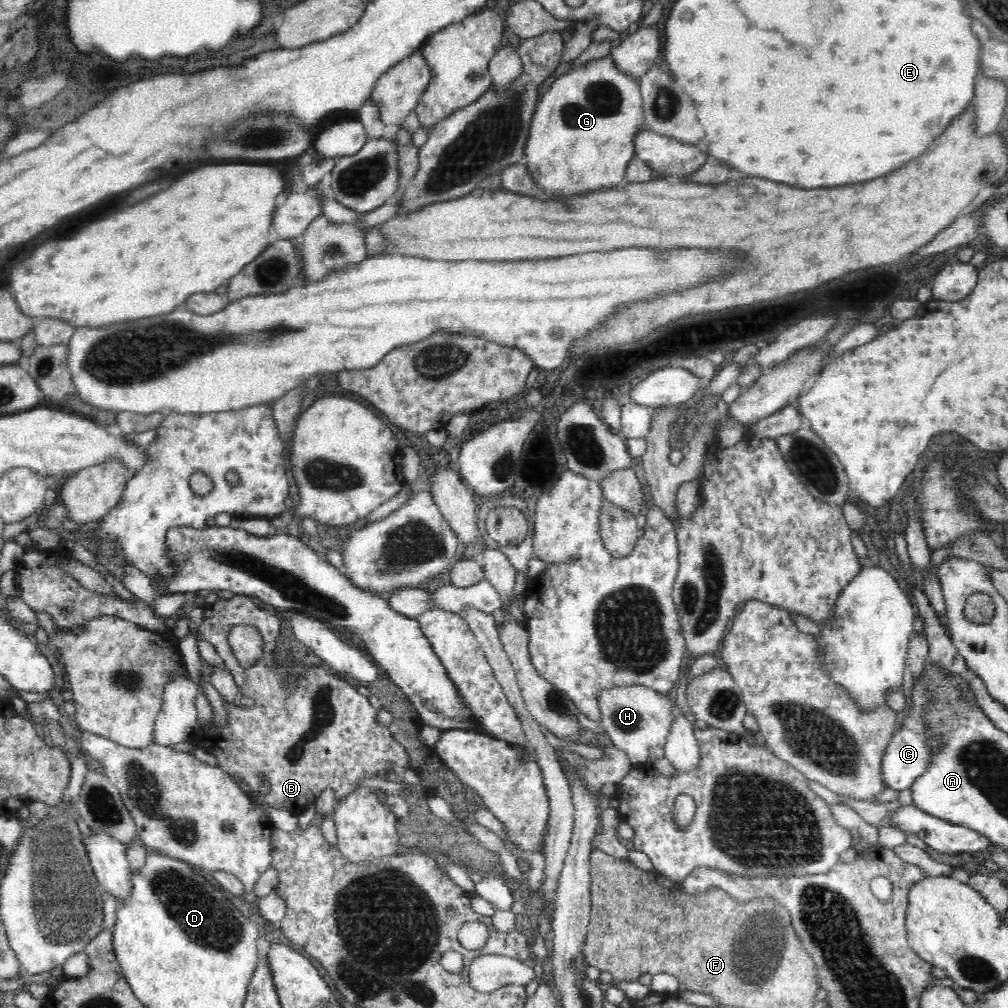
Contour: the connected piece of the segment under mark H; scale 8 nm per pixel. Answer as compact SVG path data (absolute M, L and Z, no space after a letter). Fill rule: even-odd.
M614 686L596 694L600 703L601 725L610 736L613 745L628 754L632 764L646 763L652 746L663 746L675 717L672 697L645 686Z

